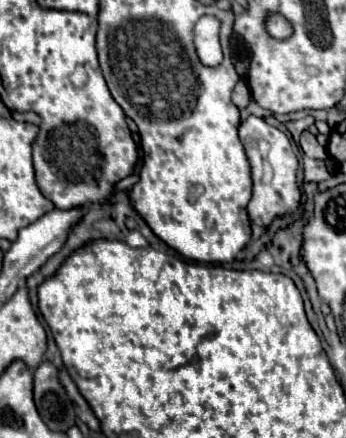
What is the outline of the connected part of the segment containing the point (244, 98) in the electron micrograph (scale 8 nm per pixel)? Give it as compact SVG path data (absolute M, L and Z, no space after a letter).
M240 79L234 87L234 93L232 93L232 101L238 109L246 109L248 103L250 103L250 91L248 91L248 85L244 79Z

